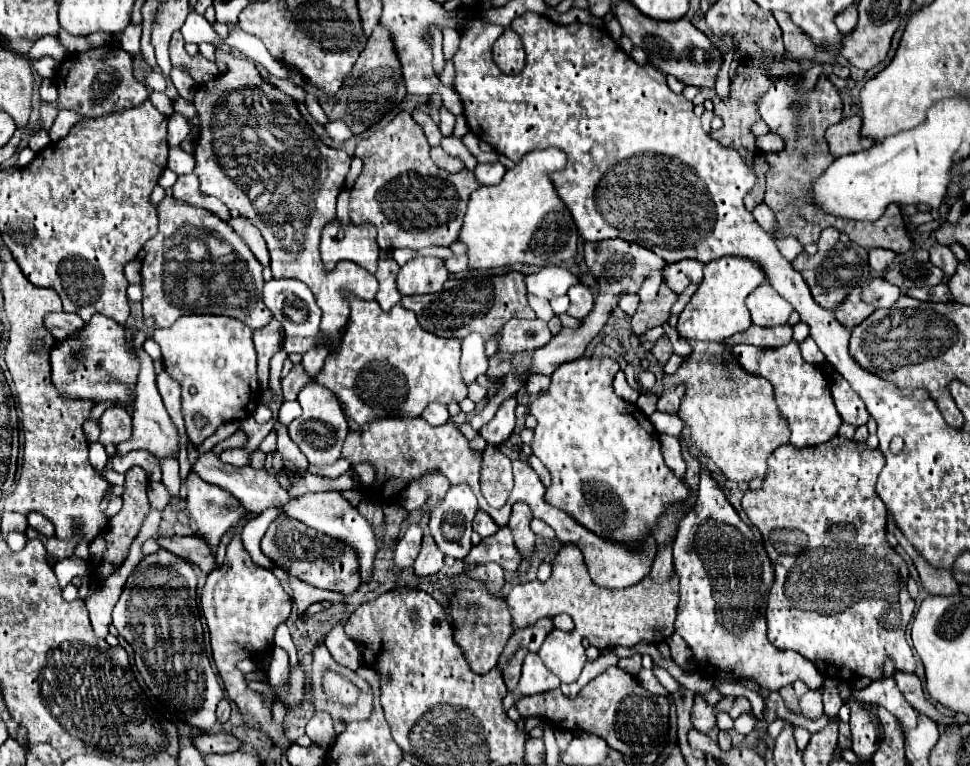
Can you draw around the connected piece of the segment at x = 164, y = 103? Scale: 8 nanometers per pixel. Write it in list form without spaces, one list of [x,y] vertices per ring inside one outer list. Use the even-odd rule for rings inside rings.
[[[152,93],[150,95],[150,101],[152,101],[152,105],[158,109],[158,111],[162,111],[164,115],[172,115],[174,113],[174,109],[172,109],[172,99],[168,99],[164,93]]]

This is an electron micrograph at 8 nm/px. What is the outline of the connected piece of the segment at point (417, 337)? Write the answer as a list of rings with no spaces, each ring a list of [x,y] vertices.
[[[350,295],[348,301],[350,321],[346,325],[342,343],[336,355],[330,355],[326,359],[326,365],[316,381],[332,389],[332,393],[346,405],[346,413],[358,425],[380,417],[418,417],[432,401],[448,405],[452,401],[460,403],[468,395],[468,389],[460,375],[460,339],[442,339],[432,333],[426,333],[418,325],[414,313],[404,309],[400,303],[394,305],[390,313],[386,313],[376,301],[364,301],[356,295]]]

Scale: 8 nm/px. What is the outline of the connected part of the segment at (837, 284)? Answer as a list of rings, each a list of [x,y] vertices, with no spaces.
[[[838,241],[834,245],[834,249],[826,251],[826,253],[816,253],[816,255],[798,255],[794,261],[792,261],[794,269],[804,277],[806,285],[810,287],[812,291],[812,297],[814,301],[820,301],[820,305],[828,311],[834,311],[846,297],[848,293],[854,289],[854,287],[860,287],[868,281],[870,277],[870,267],[868,267],[868,251],[862,249],[860,245],[854,245],[852,241],[850,243],[842,243]]]

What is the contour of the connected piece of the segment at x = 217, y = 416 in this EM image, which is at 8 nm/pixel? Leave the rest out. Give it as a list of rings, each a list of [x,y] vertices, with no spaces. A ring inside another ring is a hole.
[[[188,315],[172,327],[156,329],[152,337],[162,349],[164,371],[182,387],[182,415],[188,437],[200,445],[222,423],[244,421],[260,403],[260,383],[256,377],[256,349],[252,329],[222,315]],[[200,415],[206,425],[198,427],[194,417]]]

